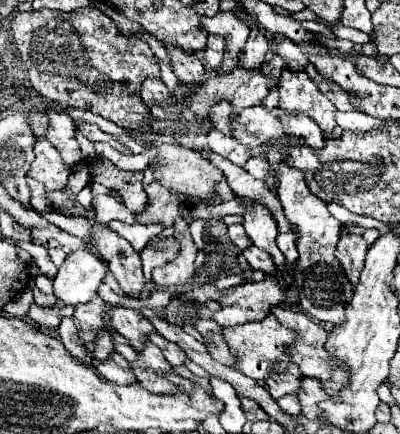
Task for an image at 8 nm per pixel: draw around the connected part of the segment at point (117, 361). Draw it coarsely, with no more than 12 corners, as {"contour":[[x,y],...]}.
{"contour":[[121,354],[93,360],[97,372],[115,384],[137,384]]}

